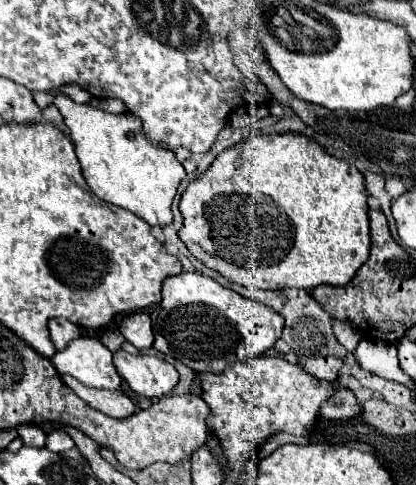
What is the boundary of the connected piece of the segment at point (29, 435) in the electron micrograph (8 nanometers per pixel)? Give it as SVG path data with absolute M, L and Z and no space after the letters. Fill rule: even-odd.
M19 426L17 434L23 440L23 444L35 446L35 448L45 448L47 432L43 432L39 426Z

